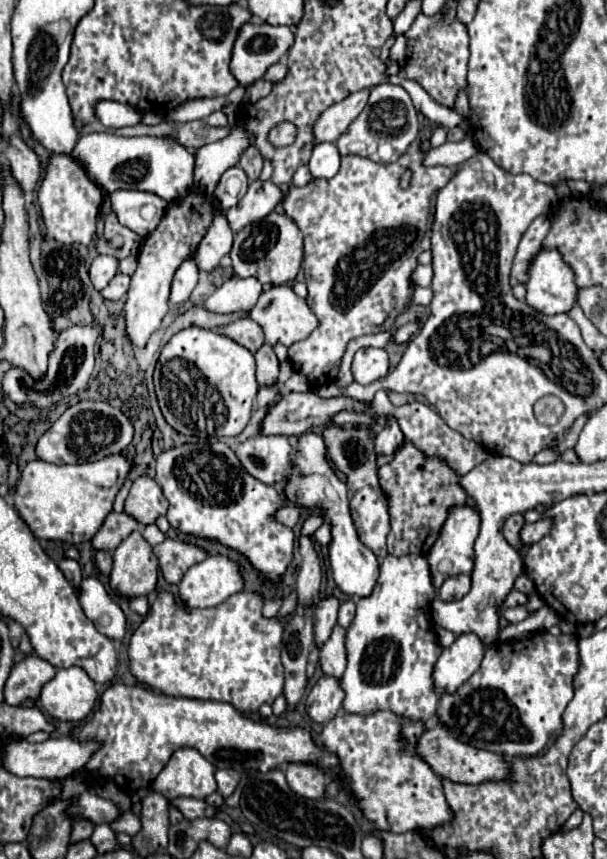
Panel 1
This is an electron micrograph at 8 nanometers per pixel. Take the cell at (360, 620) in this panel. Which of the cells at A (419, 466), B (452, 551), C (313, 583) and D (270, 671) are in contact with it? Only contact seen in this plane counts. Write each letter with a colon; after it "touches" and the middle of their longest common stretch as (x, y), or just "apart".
A: touches (407, 554)
B: touches (430, 574)
C: apart
D: apart

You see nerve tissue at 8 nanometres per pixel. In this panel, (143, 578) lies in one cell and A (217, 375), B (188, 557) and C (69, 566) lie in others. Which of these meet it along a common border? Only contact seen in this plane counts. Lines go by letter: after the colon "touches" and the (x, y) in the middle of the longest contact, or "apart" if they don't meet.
A: apart
B: touches (157, 559)
C: apart

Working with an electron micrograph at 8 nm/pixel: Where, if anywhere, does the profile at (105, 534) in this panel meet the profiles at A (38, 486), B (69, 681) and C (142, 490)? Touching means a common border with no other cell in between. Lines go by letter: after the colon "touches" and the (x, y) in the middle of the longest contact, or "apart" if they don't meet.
A: touches (102, 525)
B: apart
C: touches (133, 518)

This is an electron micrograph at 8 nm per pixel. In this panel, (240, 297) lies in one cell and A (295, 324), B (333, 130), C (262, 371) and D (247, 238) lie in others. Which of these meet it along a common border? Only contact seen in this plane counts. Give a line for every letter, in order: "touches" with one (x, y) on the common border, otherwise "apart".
A: touches (257, 301)
B: apart
C: apart
D: touches (248, 278)

